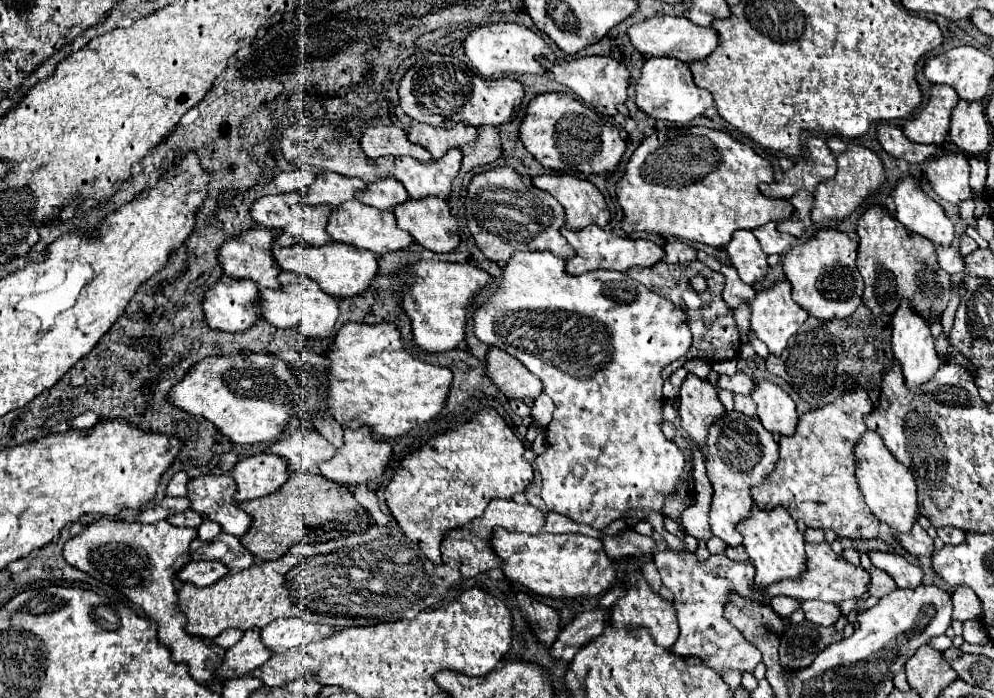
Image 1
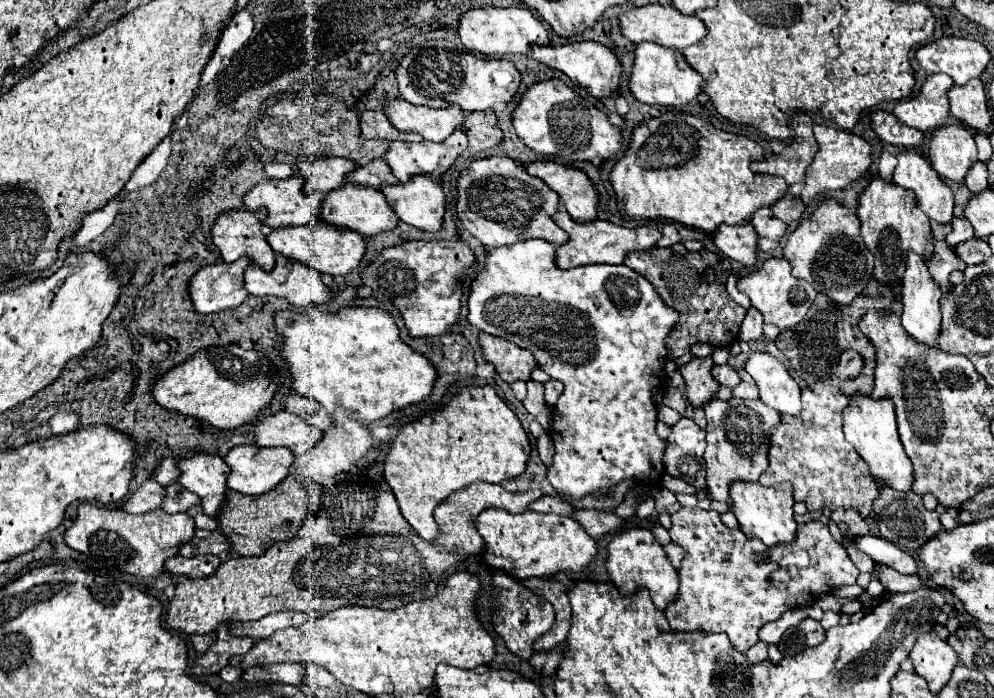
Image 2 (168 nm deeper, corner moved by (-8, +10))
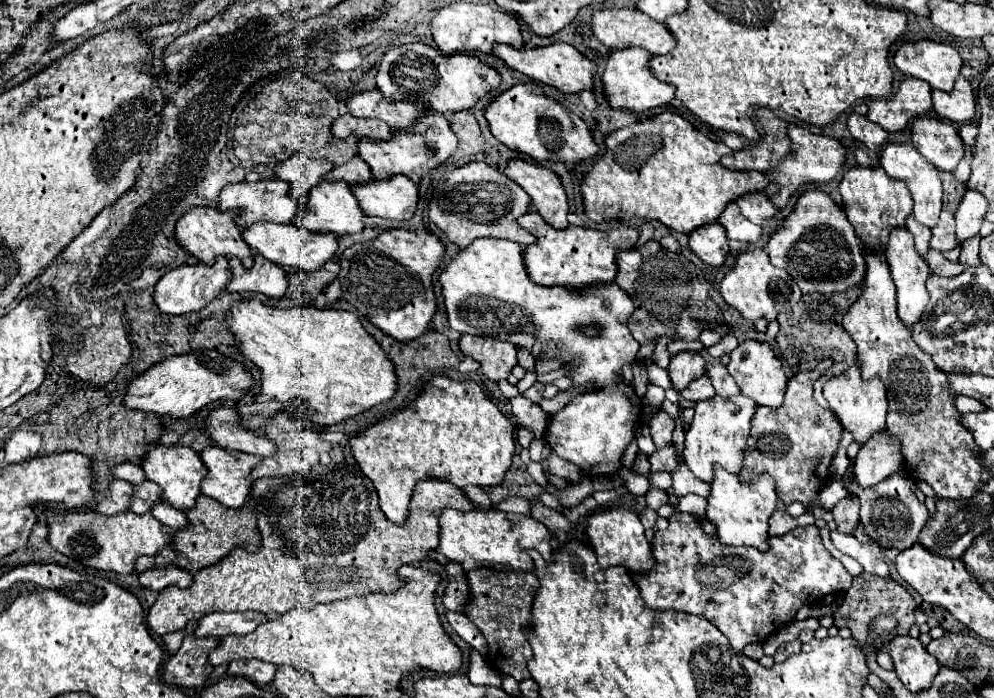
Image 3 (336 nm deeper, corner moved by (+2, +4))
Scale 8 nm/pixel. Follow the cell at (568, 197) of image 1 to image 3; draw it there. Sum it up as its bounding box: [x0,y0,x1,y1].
[505,159,569,229]

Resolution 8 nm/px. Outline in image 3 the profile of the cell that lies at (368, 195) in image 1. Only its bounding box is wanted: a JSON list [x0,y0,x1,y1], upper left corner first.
[325,157,373,185]

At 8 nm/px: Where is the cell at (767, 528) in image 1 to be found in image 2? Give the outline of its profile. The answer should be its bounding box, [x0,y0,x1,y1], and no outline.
[731,481,797,545]

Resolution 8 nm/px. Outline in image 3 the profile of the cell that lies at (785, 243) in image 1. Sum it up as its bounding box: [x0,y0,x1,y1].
[717,203,761,243]

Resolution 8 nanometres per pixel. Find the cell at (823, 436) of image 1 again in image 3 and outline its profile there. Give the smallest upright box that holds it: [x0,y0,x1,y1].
[739,369,843,507]

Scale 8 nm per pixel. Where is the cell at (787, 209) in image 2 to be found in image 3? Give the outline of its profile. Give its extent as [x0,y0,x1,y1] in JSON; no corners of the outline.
[735,189,779,225]

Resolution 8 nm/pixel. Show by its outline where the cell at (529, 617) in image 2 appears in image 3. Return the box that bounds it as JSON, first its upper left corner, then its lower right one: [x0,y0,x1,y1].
[443,561,469,613]

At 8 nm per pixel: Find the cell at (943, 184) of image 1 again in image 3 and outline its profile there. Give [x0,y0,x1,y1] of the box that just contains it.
[911,119,963,171]

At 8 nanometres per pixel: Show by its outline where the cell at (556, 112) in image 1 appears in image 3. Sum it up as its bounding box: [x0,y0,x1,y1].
[485,83,599,163]

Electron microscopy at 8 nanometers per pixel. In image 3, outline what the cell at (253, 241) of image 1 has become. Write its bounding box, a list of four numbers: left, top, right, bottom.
[175,207,253,267]

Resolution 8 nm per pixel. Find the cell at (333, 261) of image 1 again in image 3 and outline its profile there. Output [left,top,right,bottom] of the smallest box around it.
[241,223,337,271]

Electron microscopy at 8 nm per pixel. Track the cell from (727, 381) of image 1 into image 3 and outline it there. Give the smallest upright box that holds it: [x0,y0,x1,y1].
[681,375,715,403]

